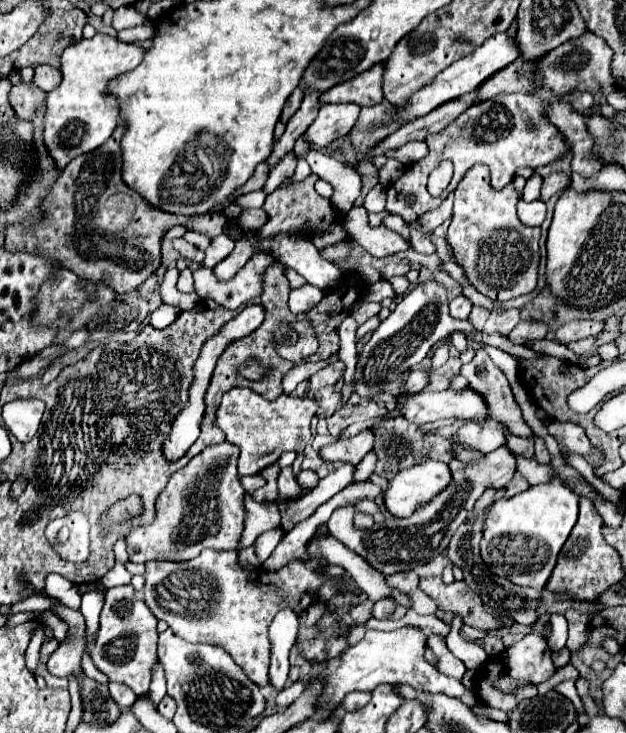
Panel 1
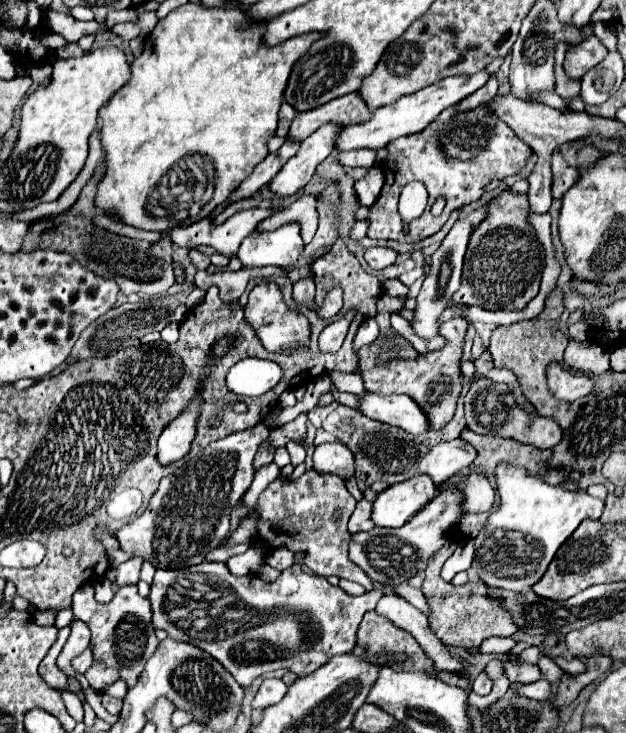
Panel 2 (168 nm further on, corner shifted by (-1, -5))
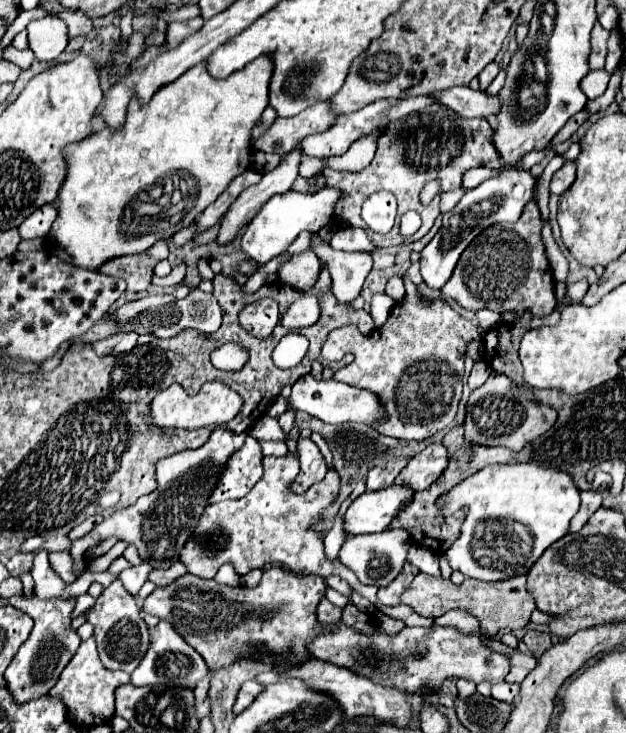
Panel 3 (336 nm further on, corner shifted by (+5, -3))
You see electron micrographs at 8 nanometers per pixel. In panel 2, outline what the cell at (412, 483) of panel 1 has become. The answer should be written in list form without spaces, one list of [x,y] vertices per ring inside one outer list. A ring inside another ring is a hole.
[[[424,474],[392,484],[372,502],[372,522],[380,528],[400,528],[434,496],[436,484]]]

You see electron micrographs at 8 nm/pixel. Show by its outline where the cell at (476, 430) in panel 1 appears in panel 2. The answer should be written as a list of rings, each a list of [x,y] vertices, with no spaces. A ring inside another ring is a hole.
[[[456,438],[430,448],[428,454],[420,460],[416,472],[430,476],[434,484],[440,484],[454,472],[470,466],[474,458],[476,450],[470,444],[464,444],[460,438]]]

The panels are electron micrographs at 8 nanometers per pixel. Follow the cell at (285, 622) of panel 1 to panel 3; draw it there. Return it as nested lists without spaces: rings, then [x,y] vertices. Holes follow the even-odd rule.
[[[250,680],[250,682],[244,682],[240,692],[238,692],[238,698],[236,698],[236,704],[234,704],[234,714],[240,714],[242,710],[246,710],[258,694],[264,692],[264,684],[260,684],[258,680]]]

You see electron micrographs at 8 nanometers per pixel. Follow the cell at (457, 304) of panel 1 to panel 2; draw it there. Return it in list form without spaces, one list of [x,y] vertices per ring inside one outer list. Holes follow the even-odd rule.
[[[454,316],[448,322],[440,326],[440,336],[446,338],[446,346],[438,348],[430,354],[418,354],[414,360],[404,360],[404,358],[388,358],[380,360],[380,352],[386,344],[392,342],[390,332],[386,332],[382,338],[376,342],[362,346],[358,350],[360,356],[360,376],[364,382],[366,392],[376,392],[376,394],[406,394],[418,406],[422,412],[426,412],[426,418],[430,420],[430,430],[442,430],[454,416],[456,412],[456,402],[462,392],[462,372],[460,372],[460,358],[462,358],[462,346],[464,346],[464,336],[466,336],[468,320],[464,316]]]

